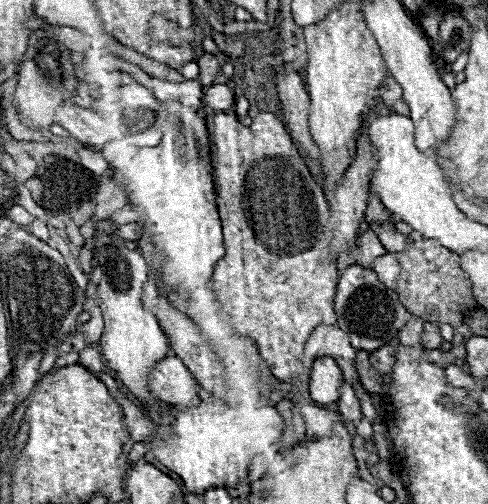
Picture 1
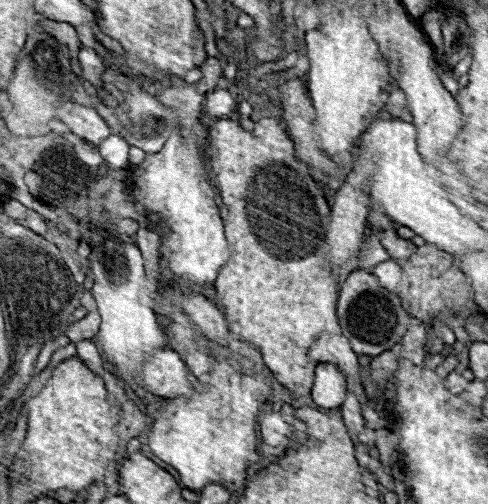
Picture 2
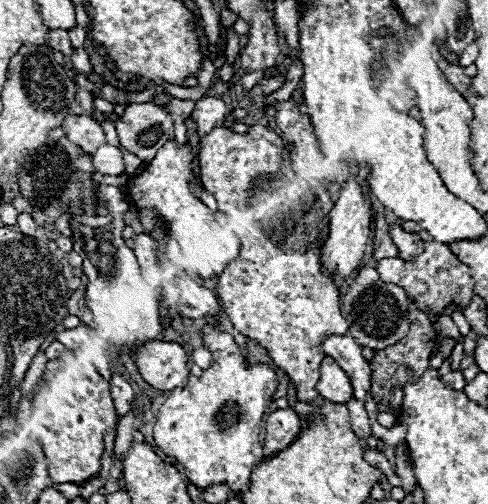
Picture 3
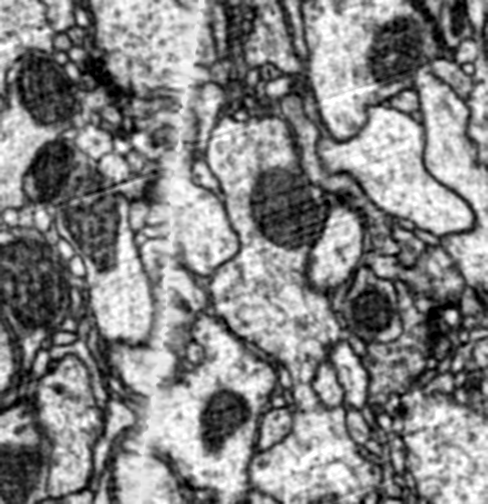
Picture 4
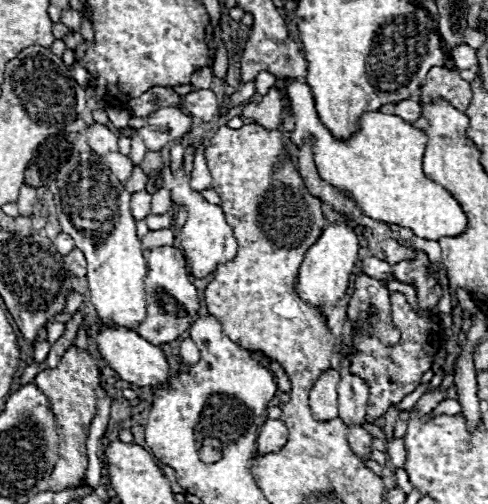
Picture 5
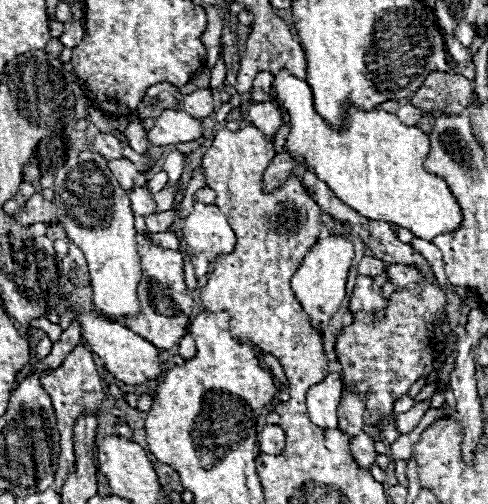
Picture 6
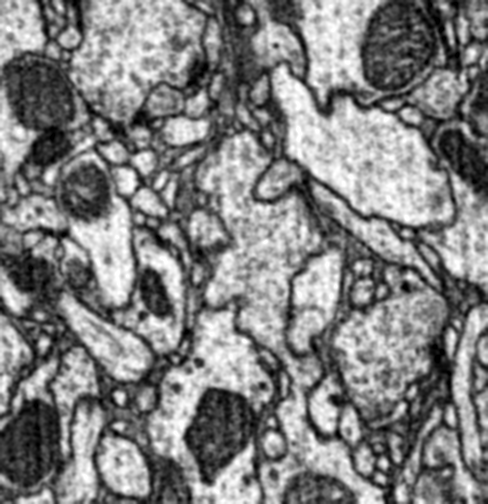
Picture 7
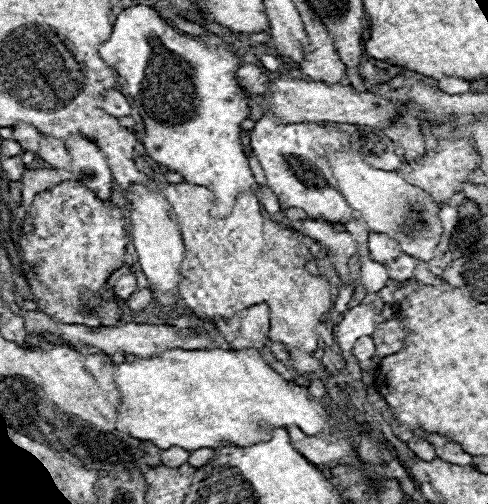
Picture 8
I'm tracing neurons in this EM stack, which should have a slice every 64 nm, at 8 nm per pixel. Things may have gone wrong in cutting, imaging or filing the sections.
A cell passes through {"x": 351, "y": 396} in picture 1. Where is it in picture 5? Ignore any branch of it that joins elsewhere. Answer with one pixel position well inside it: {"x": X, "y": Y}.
{"x": 361, "y": 442}

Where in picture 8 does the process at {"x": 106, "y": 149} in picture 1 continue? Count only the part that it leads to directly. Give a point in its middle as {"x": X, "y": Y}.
{"x": 381, "y": 248}

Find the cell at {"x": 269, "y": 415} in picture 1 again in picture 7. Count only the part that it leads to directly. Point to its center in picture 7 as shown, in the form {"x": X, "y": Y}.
{"x": 273, "y": 442}

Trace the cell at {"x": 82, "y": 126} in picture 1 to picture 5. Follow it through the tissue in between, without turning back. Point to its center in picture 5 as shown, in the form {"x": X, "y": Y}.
{"x": 102, "y": 141}

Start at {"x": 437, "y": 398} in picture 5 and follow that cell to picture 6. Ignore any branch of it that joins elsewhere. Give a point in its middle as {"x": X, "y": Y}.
{"x": 408, "y": 421}

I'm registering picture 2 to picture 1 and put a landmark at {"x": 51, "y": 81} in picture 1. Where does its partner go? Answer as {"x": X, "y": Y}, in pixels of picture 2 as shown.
{"x": 48, "y": 76}

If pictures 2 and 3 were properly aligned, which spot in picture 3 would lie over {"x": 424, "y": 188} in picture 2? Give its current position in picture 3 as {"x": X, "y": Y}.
{"x": 429, "y": 182}

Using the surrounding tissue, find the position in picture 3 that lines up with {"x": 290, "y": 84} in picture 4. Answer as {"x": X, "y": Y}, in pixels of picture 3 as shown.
{"x": 284, "y": 97}

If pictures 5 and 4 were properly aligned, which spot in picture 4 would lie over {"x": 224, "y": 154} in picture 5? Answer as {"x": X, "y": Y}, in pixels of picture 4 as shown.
{"x": 225, "y": 147}

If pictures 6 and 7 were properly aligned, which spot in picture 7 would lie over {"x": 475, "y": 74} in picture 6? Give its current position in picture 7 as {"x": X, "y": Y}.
{"x": 475, "y": 74}

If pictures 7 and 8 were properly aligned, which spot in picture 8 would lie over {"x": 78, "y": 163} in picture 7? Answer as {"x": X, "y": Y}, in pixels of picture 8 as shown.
{"x": 432, "y": 238}

